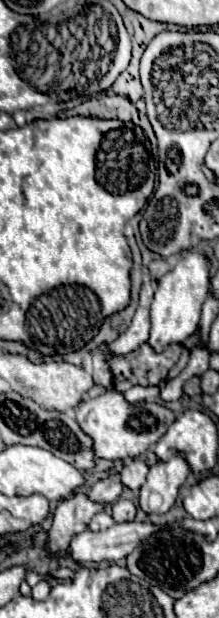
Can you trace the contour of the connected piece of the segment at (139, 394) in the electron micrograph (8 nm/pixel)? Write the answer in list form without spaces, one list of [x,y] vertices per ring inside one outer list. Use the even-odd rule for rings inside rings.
[[[139,385],[123,393],[123,397],[125,397],[129,403],[137,403],[137,401],[155,399],[157,395],[159,395],[159,387],[153,387],[153,389],[145,389],[145,387],[139,387]]]

